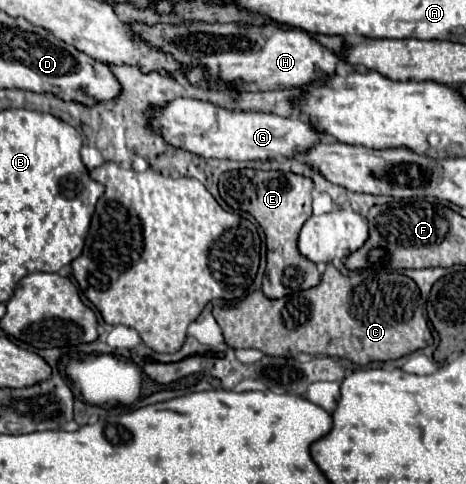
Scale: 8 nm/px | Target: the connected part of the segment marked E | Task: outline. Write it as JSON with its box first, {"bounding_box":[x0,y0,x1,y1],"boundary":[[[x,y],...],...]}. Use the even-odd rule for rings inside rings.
{"bounding_box":[218,169,320,299],"boundary":[[[240,169],[228,171],[220,175],[218,189],[224,201],[236,201],[242,211],[254,215],[254,219],[262,225],[266,233],[266,247],[268,247],[268,263],[266,275],[262,281],[262,291],[270,299],[280,299],[294,291],[304,291],[316,287],[320,283],[320,273],[312,261],[300,255],[296,241],[300,227],[312,215],[312,179],[294,173],[282,171],[254,171],[254,169]]]}

